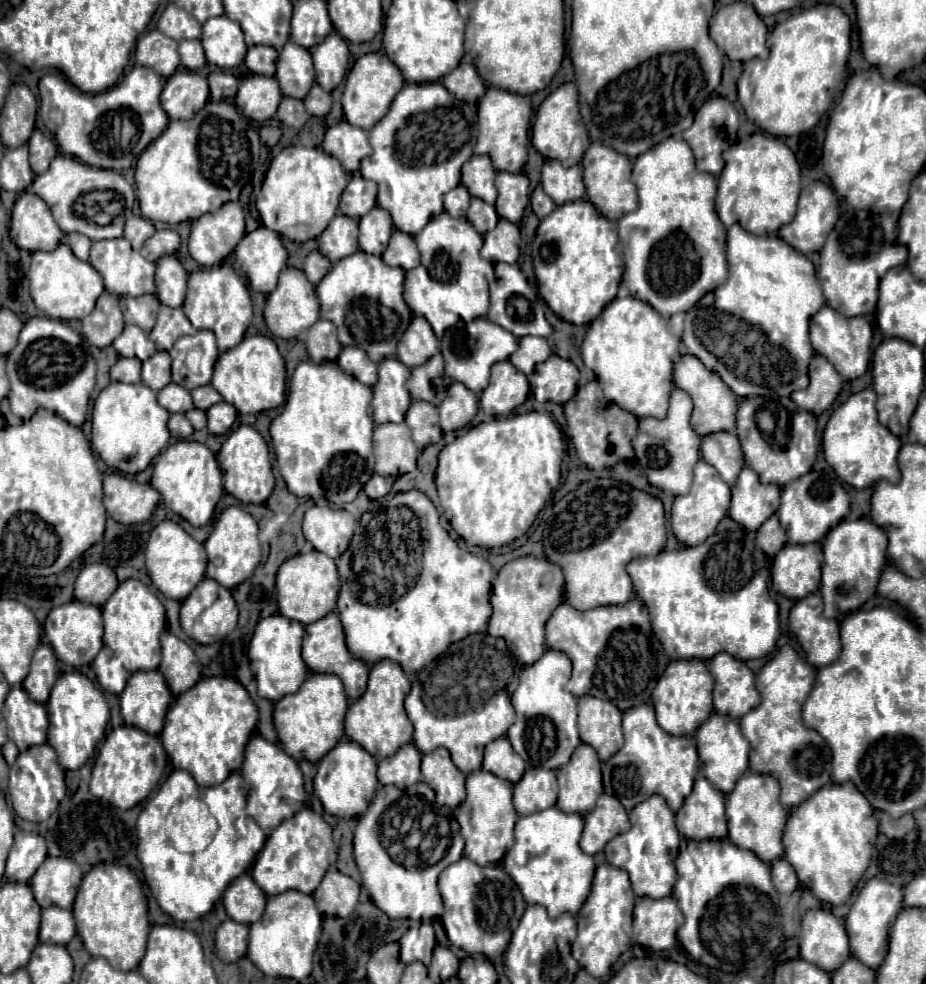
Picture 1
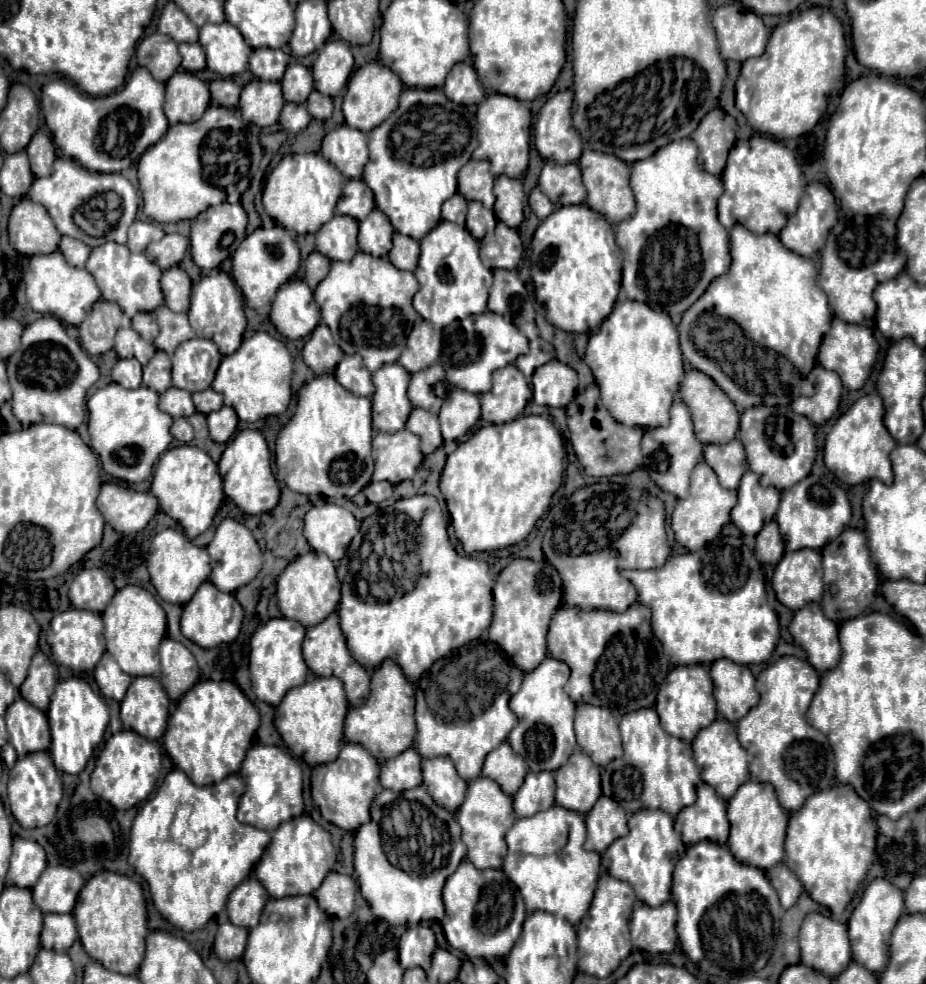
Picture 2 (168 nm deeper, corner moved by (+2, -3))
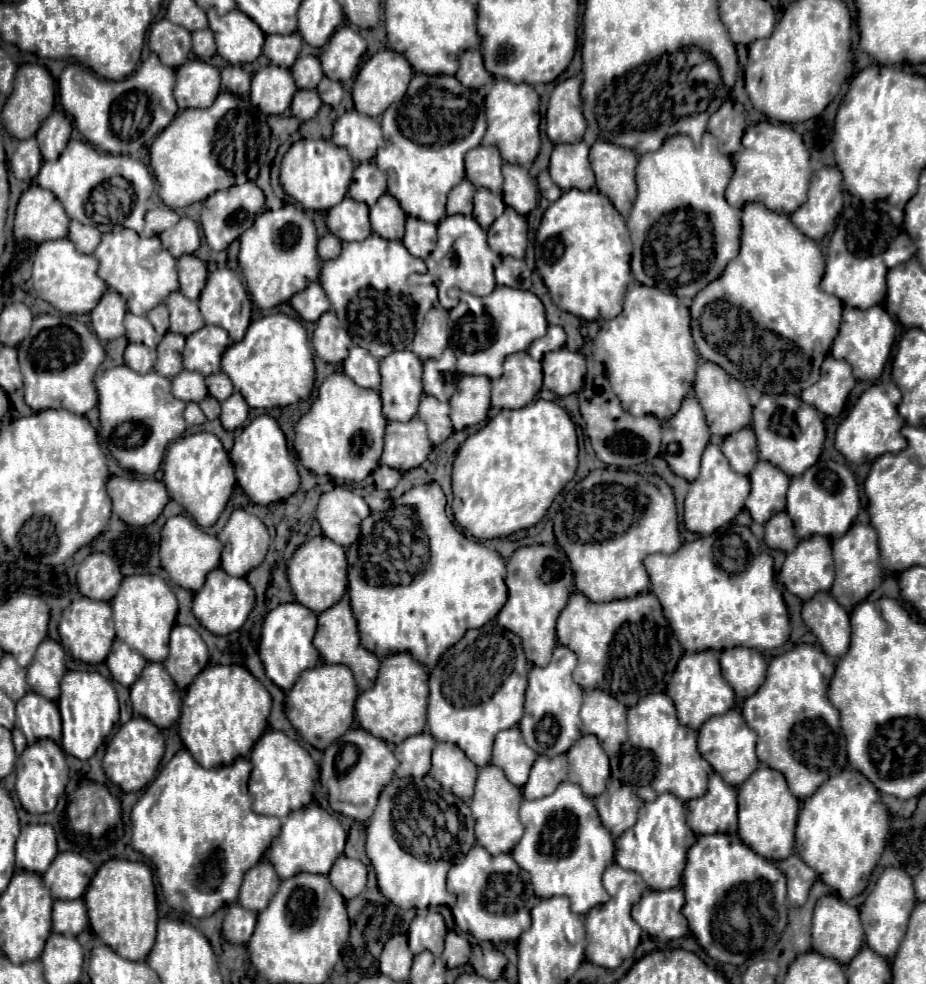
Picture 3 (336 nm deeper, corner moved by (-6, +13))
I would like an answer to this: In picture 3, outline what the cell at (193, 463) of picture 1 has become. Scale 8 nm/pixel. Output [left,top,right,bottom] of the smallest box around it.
[162,432,236,528]

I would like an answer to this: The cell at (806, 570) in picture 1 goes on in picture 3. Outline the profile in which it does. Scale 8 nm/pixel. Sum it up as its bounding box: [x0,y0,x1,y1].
[780,536,834,600]

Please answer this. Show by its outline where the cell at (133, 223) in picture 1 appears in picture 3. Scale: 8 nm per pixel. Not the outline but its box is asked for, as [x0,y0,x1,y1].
[144,208,180,236]

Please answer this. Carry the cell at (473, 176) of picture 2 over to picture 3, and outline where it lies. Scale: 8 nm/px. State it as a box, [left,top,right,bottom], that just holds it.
[466,146,502,194]

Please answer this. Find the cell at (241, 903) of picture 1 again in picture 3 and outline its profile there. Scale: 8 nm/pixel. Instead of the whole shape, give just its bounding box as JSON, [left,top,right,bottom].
[238,860,280,912]

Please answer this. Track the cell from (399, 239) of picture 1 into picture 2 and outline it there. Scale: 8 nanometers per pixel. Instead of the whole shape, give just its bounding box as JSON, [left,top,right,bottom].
[388,234,420,270]

